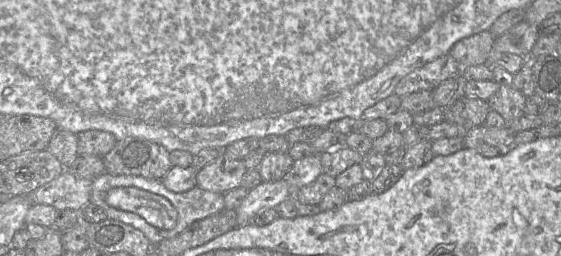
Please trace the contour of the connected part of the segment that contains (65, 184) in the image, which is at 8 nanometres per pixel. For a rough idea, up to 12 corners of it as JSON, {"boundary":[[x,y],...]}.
{"boundary":[[68,169],[34,190],[32,204],[81,211],[90,202],[91,179]]}

